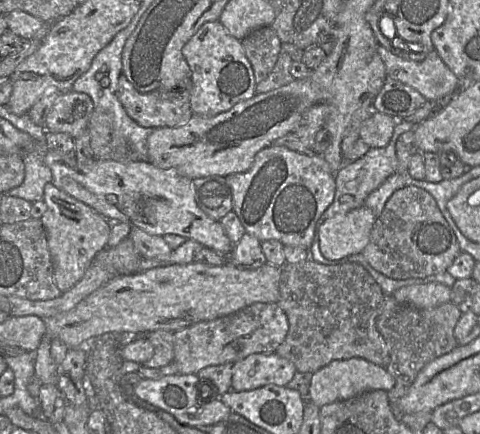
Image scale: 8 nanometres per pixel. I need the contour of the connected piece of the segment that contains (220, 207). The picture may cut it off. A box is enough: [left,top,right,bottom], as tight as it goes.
[193,176,233,221]

